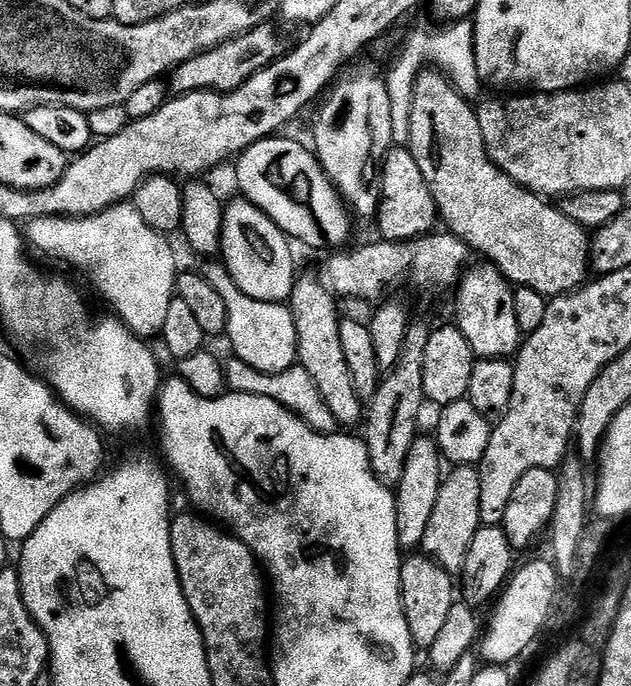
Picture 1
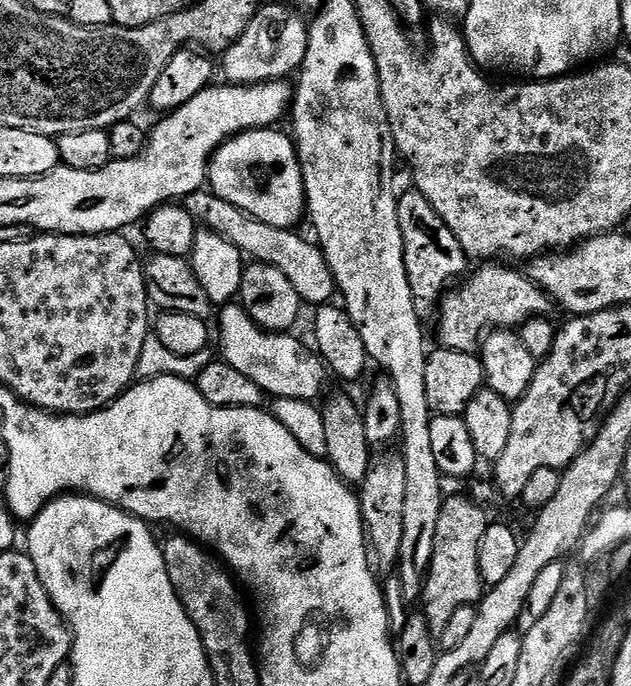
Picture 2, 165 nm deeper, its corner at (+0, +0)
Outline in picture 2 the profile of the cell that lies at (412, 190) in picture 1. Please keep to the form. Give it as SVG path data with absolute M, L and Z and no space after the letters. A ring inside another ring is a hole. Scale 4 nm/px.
M415 190L401 191L396 205L398 227L402 229L406 274L410 278L410 294L414 298L418 314L422 318L428 318L431 312L433 315L450 286L455 285L469 271L470 258L462 250L458 238L454 238L454 230L450 230L450 226L438 218L438 212L434 206L430 206L430 202L426 202L422 193Z

